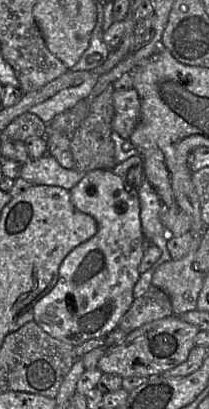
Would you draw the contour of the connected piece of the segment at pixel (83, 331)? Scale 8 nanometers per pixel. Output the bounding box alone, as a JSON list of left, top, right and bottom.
[34,170,147,347]

